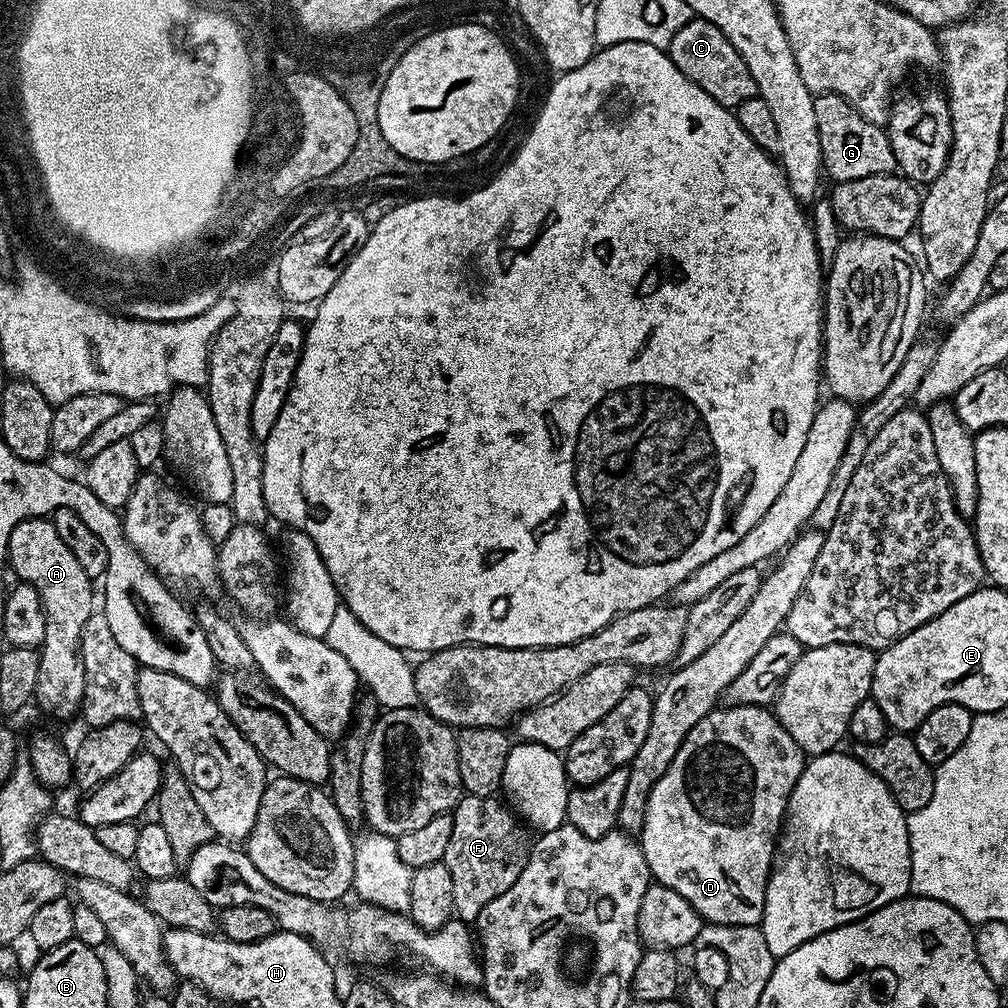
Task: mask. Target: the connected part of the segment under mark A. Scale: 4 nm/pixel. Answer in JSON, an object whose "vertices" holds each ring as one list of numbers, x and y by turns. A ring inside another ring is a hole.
{"vertices":[[31,516,18,522,8,536,6,563,12,567,15,579,22,584,34,586,46,614,46,638,42,638,38,649,38,682,35,703,48,716,56,720,68,720,80,711,80,703,86,690,84,659,80,653,82,626,94,611,92,604,93,577,82,570,82,565,70,554,66,542,58,538,51,519]]}

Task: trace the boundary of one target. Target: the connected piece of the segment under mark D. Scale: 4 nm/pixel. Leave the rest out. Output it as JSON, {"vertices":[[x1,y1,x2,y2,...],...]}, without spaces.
{"vertices":[[731,706,717,707,682,742,678,754,674,754,674,762,670,762,670,770,658,778,654,790,650,790,648,805,644,811,644,827,638,833,640,849,646,858,646,866,652,871,652,879,662,886,670,886,670,890,678,890,690,906,700,915,700,919,709,924,733,924,734,926,757,926,764,916,766,902,766,886,768,876,772,872,772,862,776,855,776,842,784,823,784,814,788,810,788,799,802,774,806,763,806,753,796,745,794,738,786,734,784,727,778,722,775,711,767,707,758,706]]}

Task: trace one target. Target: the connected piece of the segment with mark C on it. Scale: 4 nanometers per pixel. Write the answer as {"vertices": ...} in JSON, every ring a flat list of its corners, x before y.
{"vertices":[[690,18,680,27,678,34,674,34,666,51,674,66,678,66,686,78,706,90,706,94,710,94,710,98,717,100,723,108,735,110,739,104,746,102,746,98,756,95,756,83,746,62,742,62,742,54,730,46,730,38,726,38,714,22]]}

